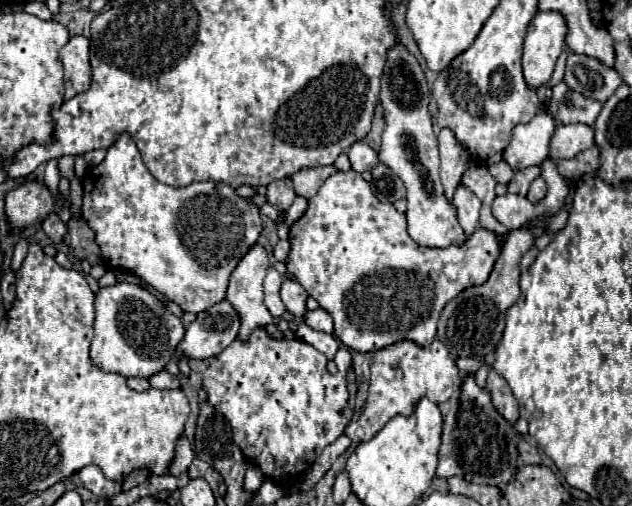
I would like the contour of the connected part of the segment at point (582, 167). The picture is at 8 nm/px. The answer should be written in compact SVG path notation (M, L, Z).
M593 146L585 152L579 152L577 156L569 158L569 160L555 160L555 164L557 164L559 174L565 180L577 180L583 176L593 176L599 168L599 150L597 150L597 146Z

